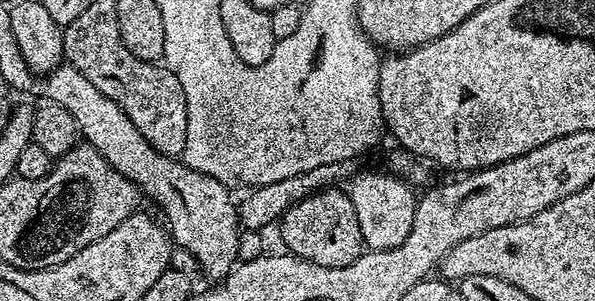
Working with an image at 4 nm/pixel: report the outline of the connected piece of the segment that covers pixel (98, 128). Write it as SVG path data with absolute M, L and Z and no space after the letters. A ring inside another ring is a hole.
M70 64L58 66L47 81L51 82L44 84L43 98L48 103L68 109L86 145L92 146L114 170L128 178L136 190L146 197L148 194L163 209L174 245L189 251L195 257L198 269L204 270L211 280L226 278L239 262L237 240L241 229L236 199L231 199L227 191L230 189L208 174L198 174L178 157L153 148L153 144L149 144L149 140L137 132L137 124L125 116L122 108L109 100L101 88L85 80L77 68Z

